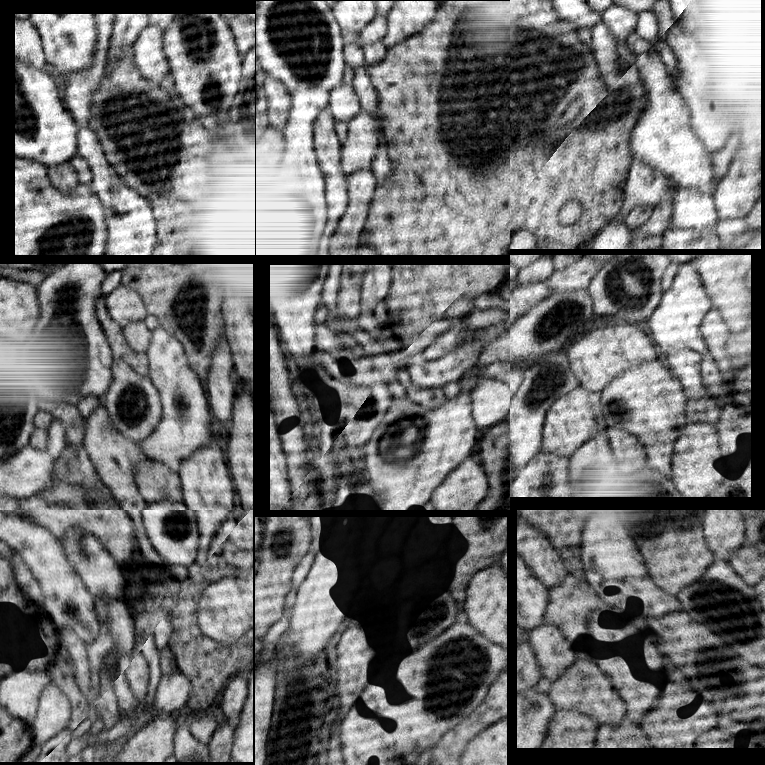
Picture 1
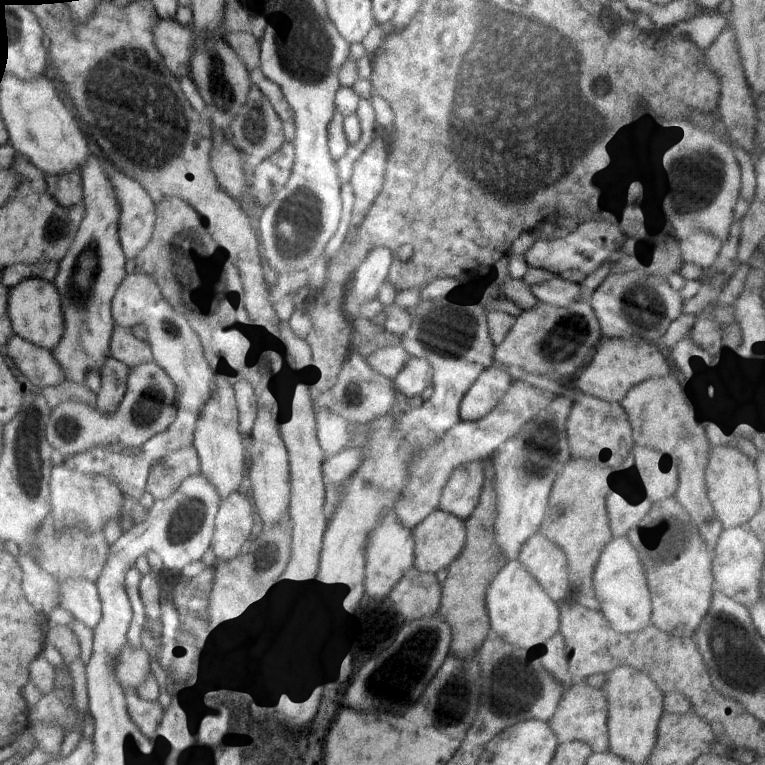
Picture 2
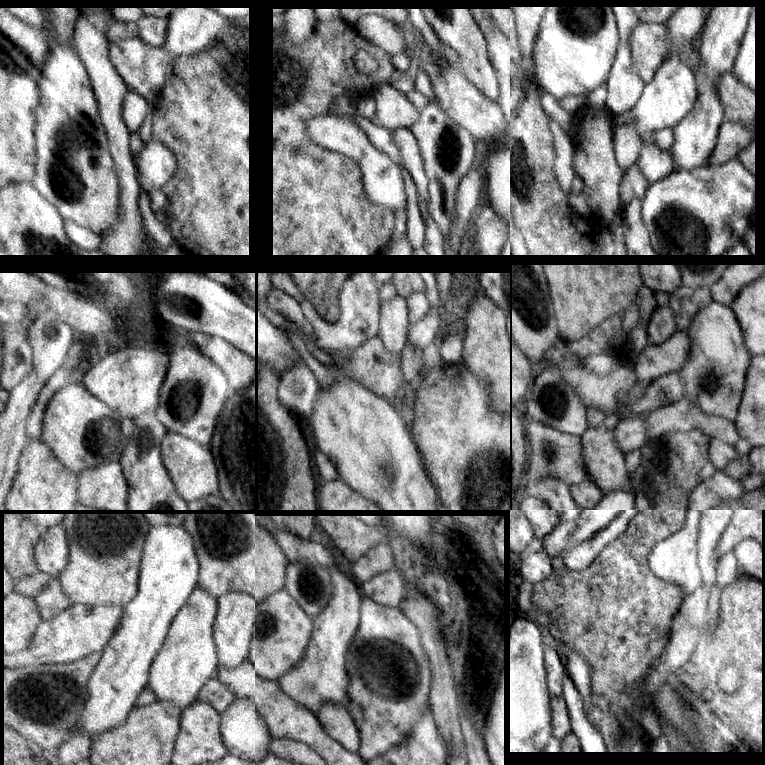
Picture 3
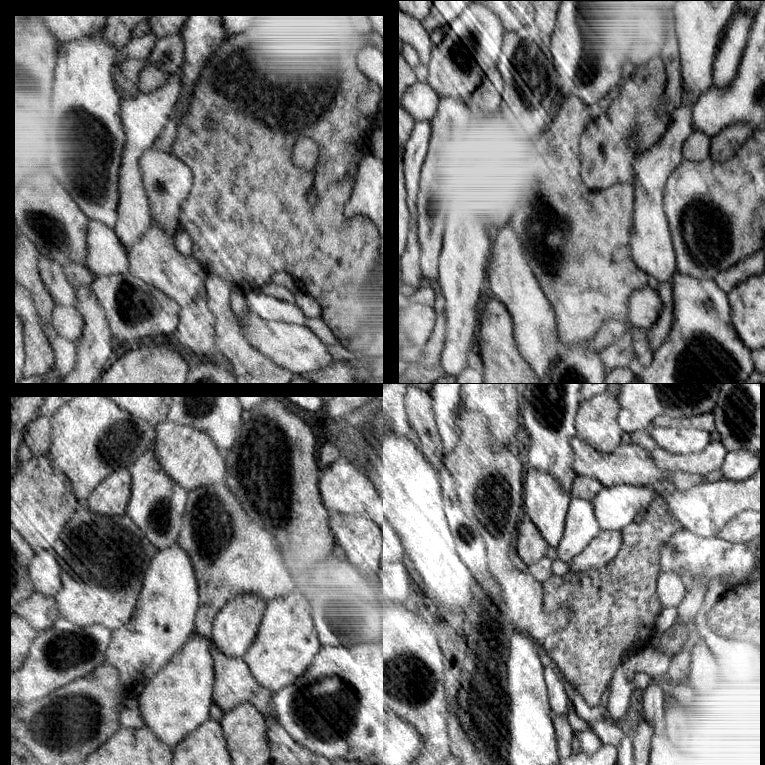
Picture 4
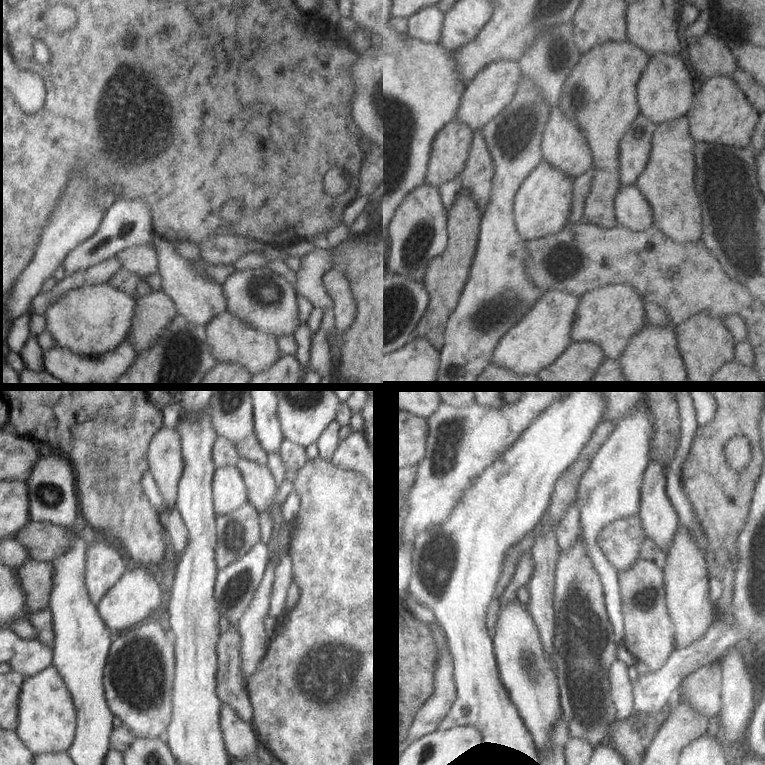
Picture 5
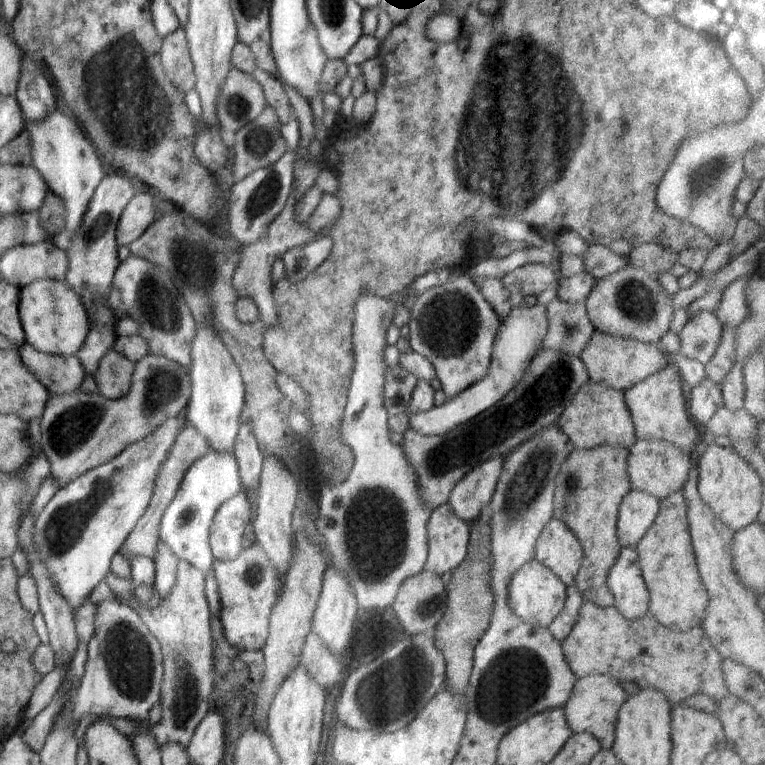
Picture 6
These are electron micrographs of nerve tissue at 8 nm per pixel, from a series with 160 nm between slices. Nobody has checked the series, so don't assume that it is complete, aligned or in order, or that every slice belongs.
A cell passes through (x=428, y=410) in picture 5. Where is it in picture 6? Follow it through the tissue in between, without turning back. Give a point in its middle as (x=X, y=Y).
(x=9, y=388)

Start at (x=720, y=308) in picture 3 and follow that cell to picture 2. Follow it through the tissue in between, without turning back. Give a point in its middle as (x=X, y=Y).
(x=87, y=279)

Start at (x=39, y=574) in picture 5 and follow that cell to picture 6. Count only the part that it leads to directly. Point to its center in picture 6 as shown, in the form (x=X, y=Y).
(x=14, y=190)

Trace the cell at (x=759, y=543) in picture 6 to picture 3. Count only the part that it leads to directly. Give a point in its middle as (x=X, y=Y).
(x=51, y=555)

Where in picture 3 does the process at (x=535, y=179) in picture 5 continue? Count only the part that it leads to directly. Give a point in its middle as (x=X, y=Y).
(x=277, y=634)

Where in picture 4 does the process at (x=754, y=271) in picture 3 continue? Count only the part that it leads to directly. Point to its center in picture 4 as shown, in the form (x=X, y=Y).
(x=750, y=267)

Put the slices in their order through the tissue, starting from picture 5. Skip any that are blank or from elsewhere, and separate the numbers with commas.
5, 6, 2, 1, 4, 3

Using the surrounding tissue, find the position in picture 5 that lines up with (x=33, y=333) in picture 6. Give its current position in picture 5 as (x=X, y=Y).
(x=19, y=727)

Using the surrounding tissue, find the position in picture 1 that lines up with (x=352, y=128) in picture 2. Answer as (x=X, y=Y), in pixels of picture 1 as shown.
(x=343, y=129)

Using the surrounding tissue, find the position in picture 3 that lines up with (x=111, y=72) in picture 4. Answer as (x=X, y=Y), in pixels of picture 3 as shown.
(x=83, y=47)

